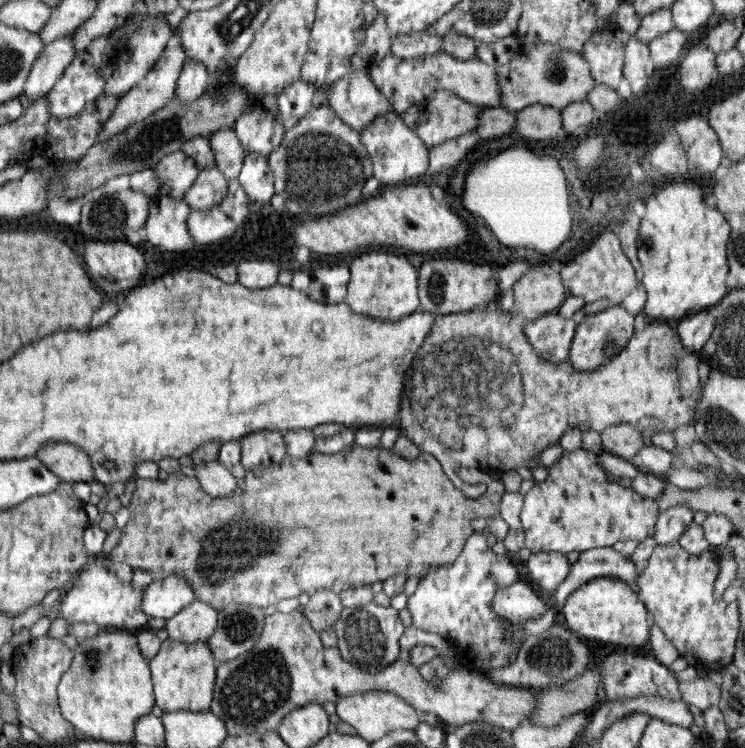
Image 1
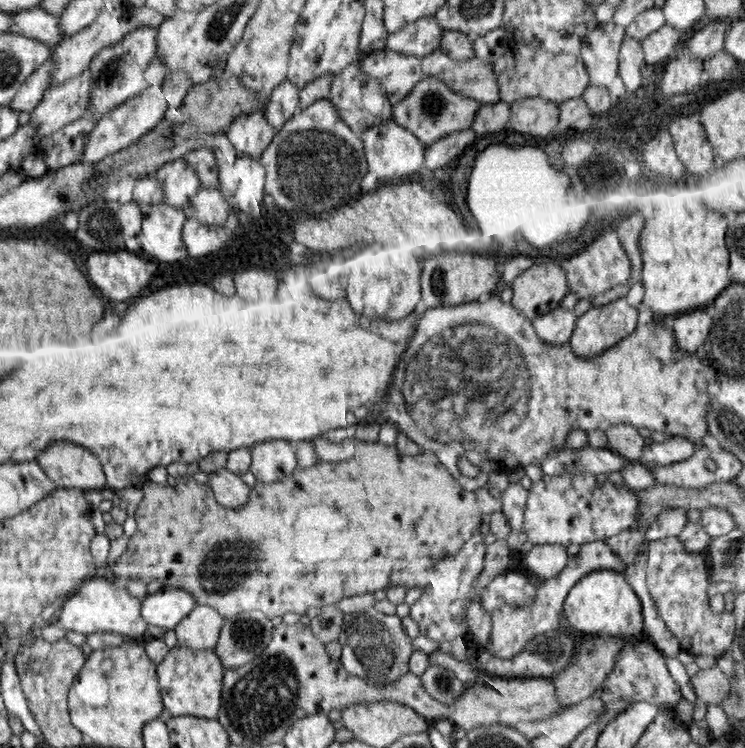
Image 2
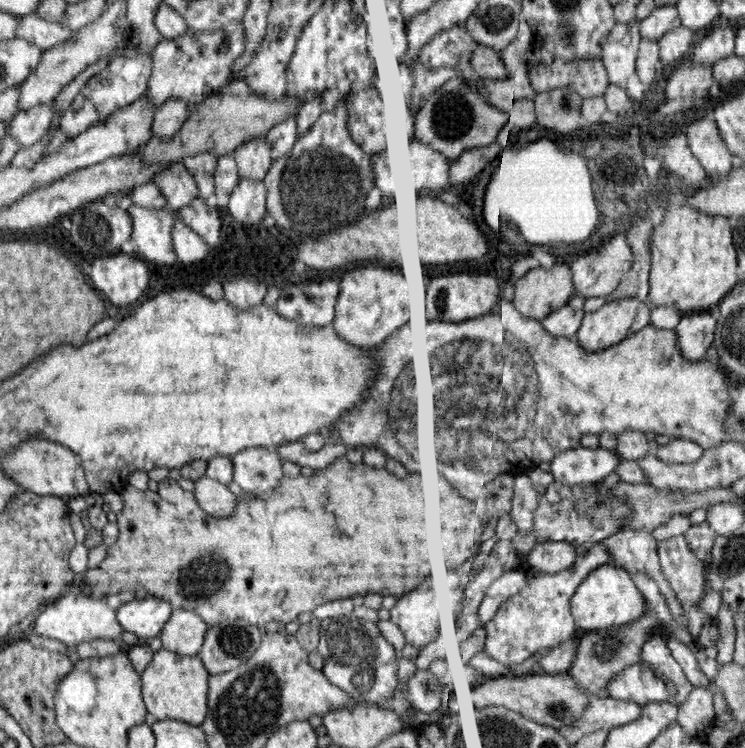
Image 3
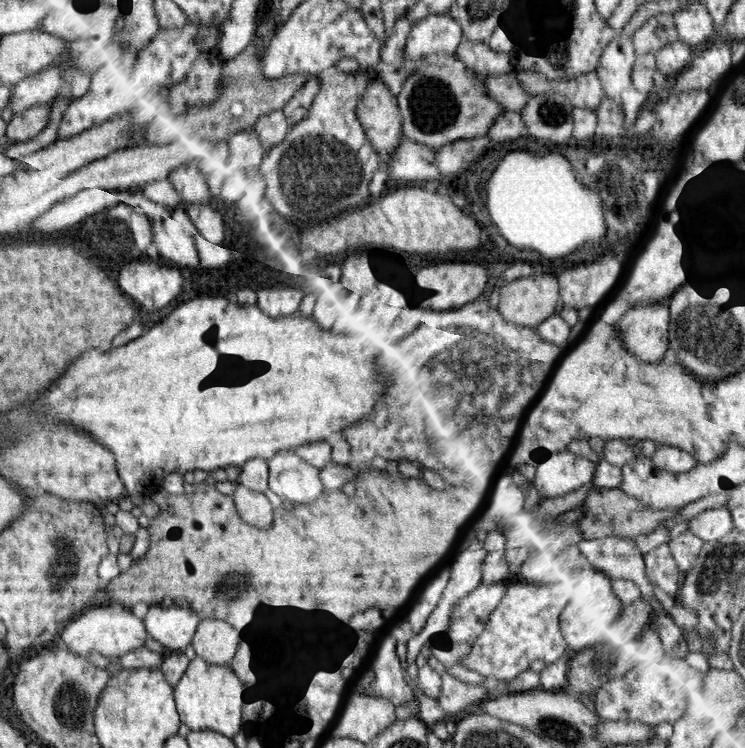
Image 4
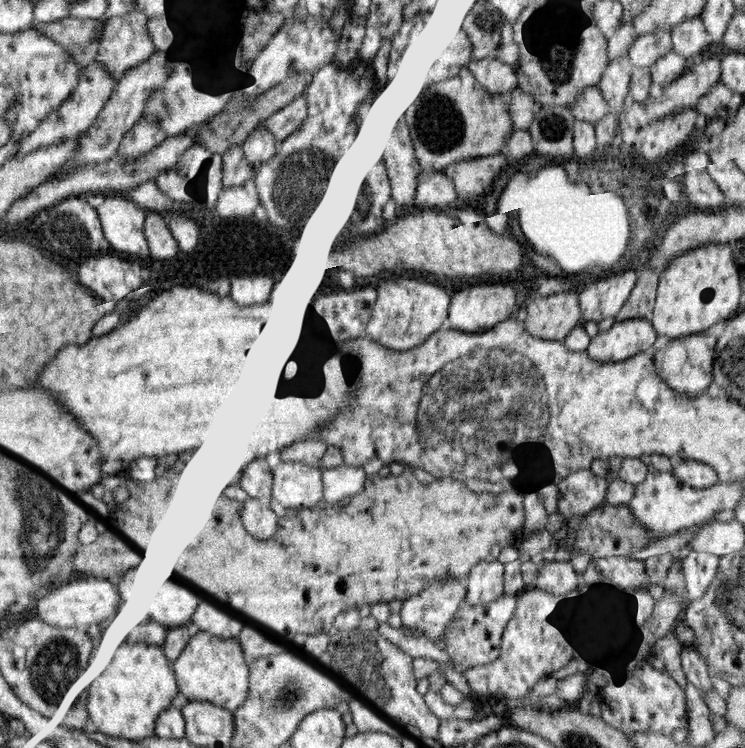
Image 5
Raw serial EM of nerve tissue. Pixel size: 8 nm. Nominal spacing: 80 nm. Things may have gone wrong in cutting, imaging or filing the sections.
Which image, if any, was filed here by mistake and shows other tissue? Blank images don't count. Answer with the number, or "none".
none

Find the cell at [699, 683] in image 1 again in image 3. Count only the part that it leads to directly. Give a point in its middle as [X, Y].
[737, 683]

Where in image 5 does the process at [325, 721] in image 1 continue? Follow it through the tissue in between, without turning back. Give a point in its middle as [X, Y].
[319, 737]

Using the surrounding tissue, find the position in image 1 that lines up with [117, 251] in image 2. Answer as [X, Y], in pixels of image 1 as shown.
[118, 243]

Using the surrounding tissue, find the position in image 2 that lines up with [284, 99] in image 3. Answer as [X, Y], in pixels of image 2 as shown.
[278, 84]

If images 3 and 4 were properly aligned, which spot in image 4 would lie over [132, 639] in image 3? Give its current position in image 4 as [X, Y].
[166, 647]

